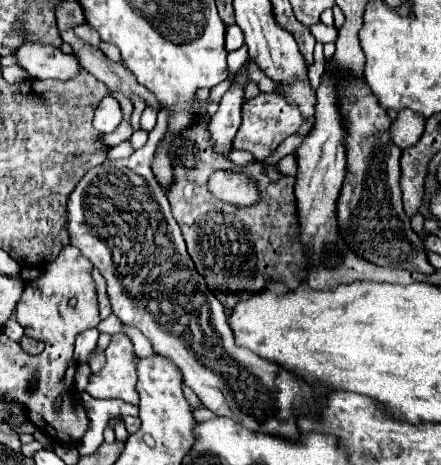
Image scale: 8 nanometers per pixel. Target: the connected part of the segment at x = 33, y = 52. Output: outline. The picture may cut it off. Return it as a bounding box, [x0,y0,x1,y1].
[16,43,80,81]

